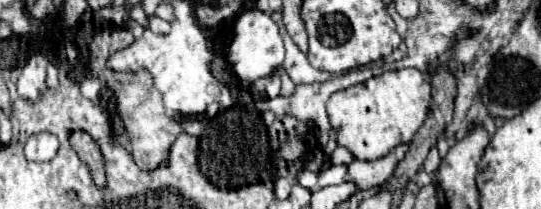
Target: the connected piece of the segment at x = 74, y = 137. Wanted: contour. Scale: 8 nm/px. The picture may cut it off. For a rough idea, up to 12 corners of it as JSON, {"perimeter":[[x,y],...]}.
{"perimeter":[[83,131],[71,133],[71,145],[87,163],[95,185],[105,185],[103,157]]}

